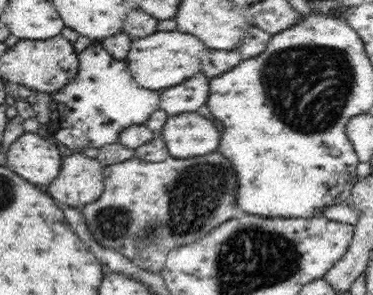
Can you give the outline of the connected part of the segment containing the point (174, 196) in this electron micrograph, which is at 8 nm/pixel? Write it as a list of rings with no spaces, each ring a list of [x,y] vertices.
[[[219,150],[210,154],[194,156],[192,158],[174,158],[172,156],[165,158],[162,162],[148,162],[146,160],[139,159],[134,157],[130,160],[125,160],[124,162],[119,162],[114,164],[114,166],[105,166],[103,167],[104,173],[104,182],[103,191],[94,202],[90,202],[86,206],[80,207],[81,213],[84,215],[84,220],[86,224],[90,226],[90,232],[97,241],[97,245],[112,249],[122,256],[128,257],[132,263],[134,263],[138,268],[142,270],[147,270],[148,272],[159,272],[165,267],[165,262],[168,256],[168,253],[179,246],[184,246],[184,244],[192,244],[192,242],[197,242],[203,236],[206,236],[212,229],[215,229],[216,226],[220,226],[222,222],[230,220],[239,213],[237,202],[235,198],[237,197],[237,180],[235,170],[233,169],[232,164],[228,162],[226,156],[224,156]]]

